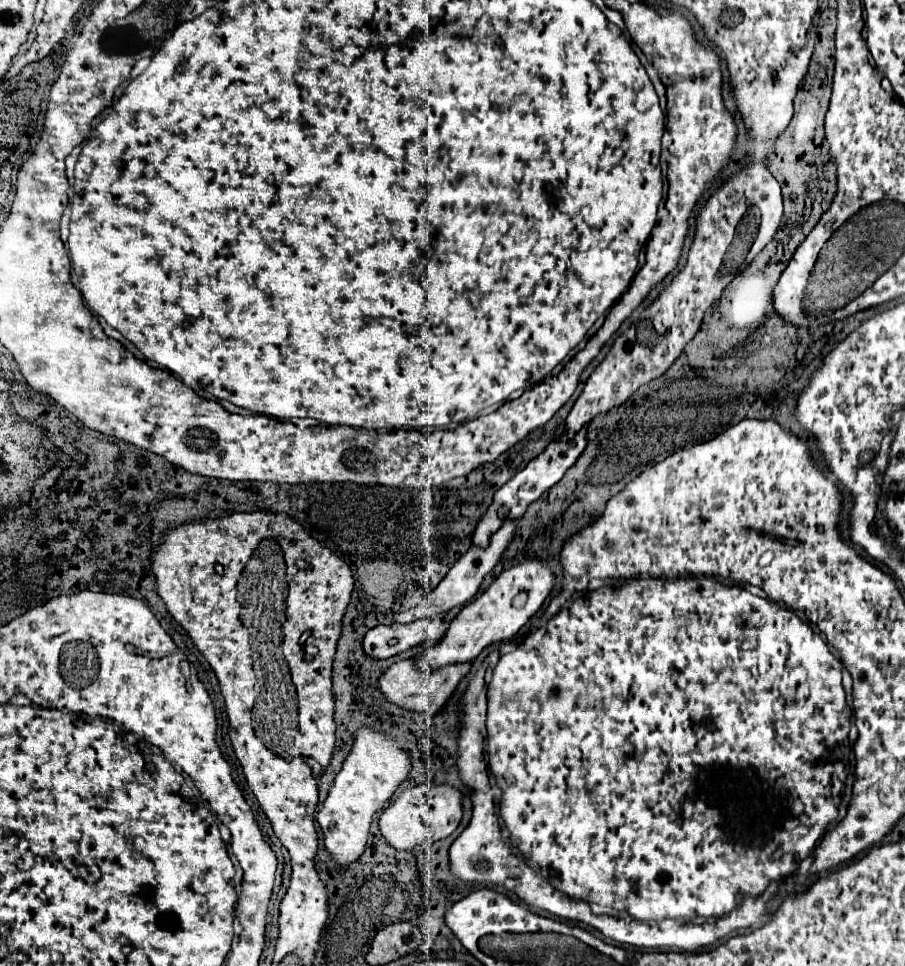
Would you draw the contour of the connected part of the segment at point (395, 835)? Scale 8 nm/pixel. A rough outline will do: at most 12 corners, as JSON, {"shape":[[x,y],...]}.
{"shape":[[450,784],[406,788],[382,814],[398,850],[450,836],[464,794]]}

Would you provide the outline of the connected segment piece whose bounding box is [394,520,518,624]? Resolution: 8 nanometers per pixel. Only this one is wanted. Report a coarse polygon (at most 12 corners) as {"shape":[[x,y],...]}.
{"shape":[[518,520],[470,546],[418,606],[396,614],[408,624],[470,602],[500,562]]}

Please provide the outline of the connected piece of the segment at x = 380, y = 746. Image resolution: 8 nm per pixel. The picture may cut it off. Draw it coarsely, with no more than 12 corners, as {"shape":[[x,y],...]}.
{"shape":[[360,726],[316,816],[338,864],[408,778],[390,734]]}

